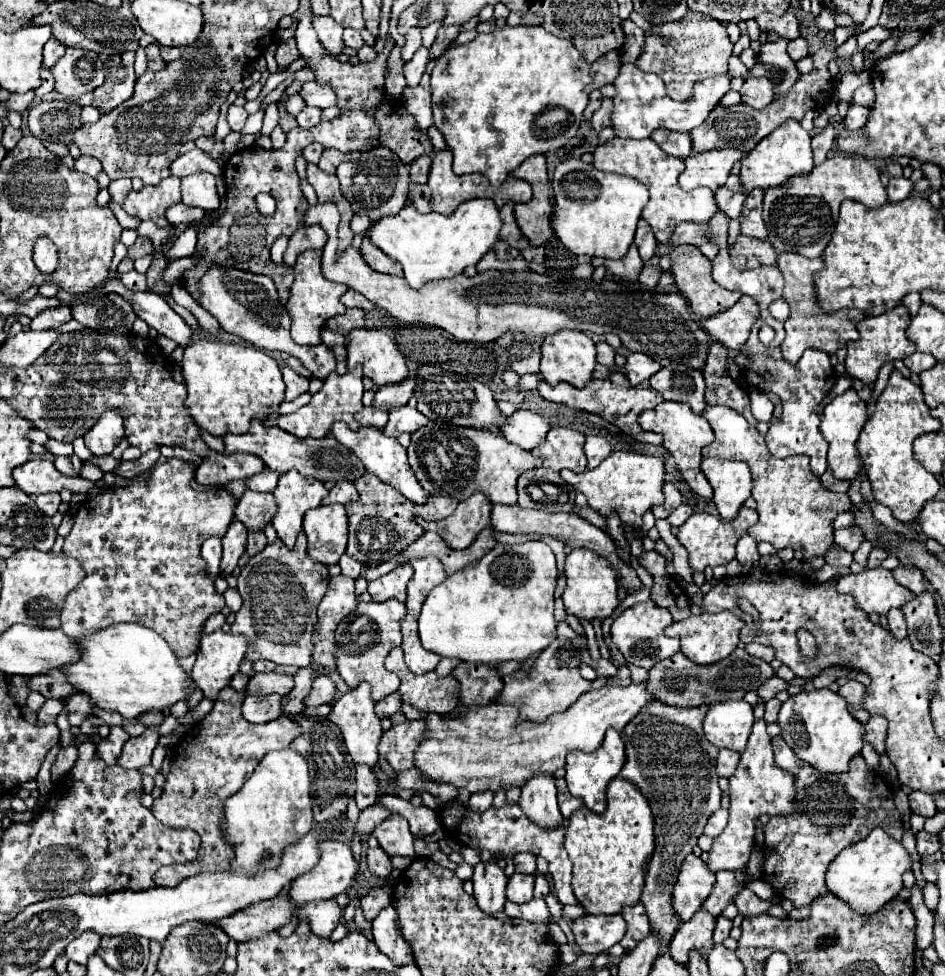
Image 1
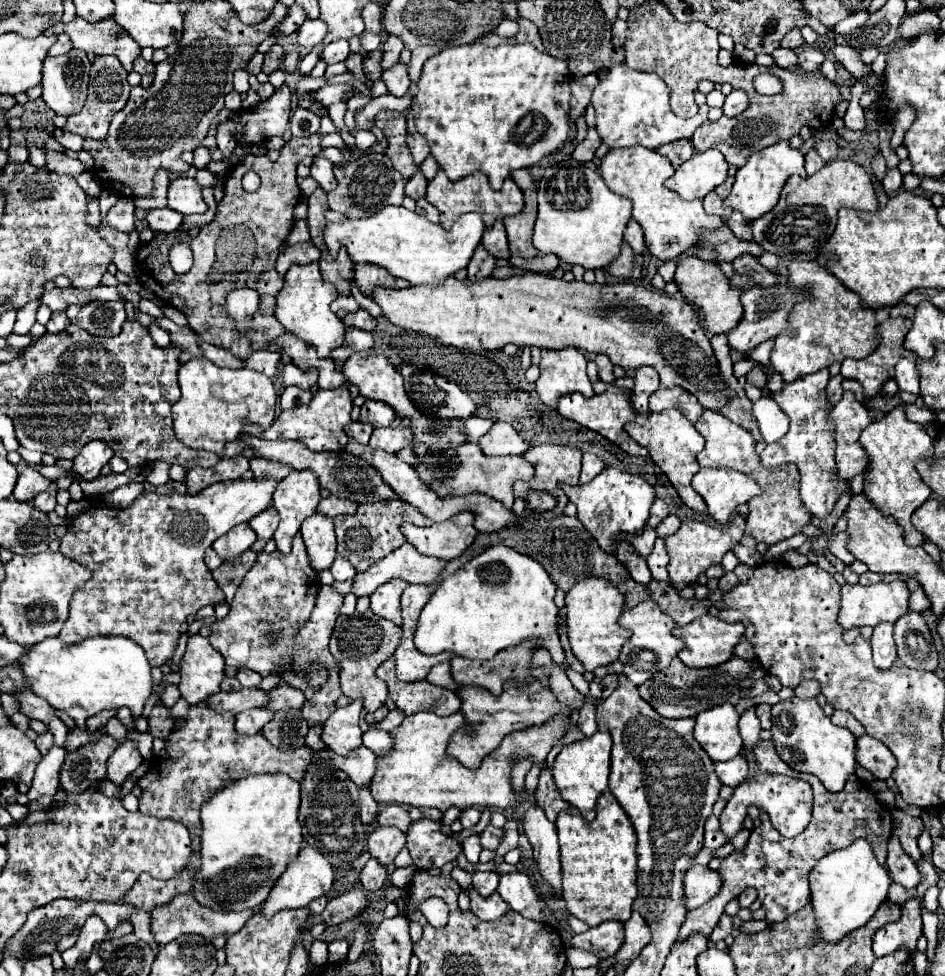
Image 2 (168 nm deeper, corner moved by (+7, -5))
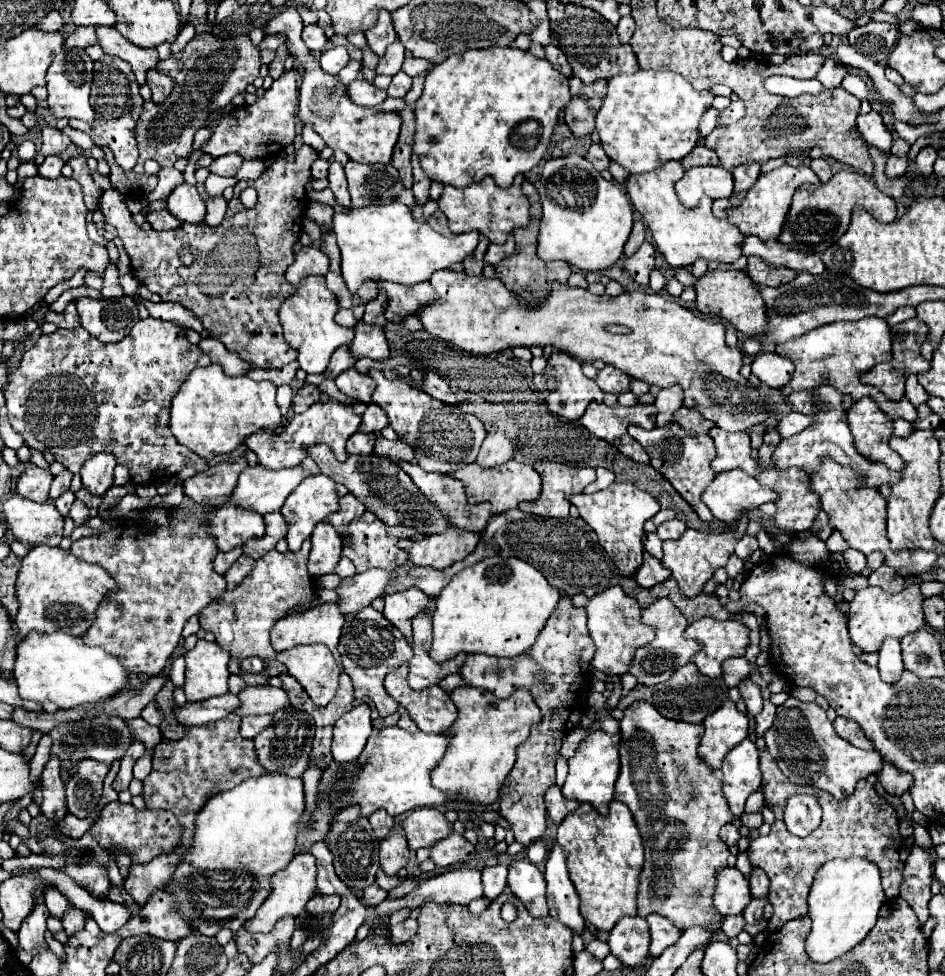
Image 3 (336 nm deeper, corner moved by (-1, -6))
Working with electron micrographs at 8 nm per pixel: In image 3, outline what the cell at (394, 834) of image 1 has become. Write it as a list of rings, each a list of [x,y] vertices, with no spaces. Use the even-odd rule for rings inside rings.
[[[392,832],[388,838],[380,842],[380,868],[386,874],[396,874],[400,868],[408,864],[408,842],[402,832]]]

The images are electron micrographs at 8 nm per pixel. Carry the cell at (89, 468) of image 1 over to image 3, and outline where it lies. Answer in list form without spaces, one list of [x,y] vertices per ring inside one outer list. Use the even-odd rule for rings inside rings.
[[[74,500],[72,510],[70,510],[68,516],[74,520],[76,526],[80,526],[86,518],[90,518],[90,514],[88,514],[88,506],[84,506],[84,502],[80,502],[80,500]]]

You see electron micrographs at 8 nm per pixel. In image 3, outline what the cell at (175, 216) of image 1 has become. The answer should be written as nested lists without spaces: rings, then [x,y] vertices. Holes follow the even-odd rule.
[[[168,210],[150,212],[150,214],[146,216],[146,220],[148,220],[148,222],[152,224],[152,228],[154,228],[154,230],[158,230],[158,232],[162,232],[162,230],[174,230],[174,228],[178,228],[178,226],[180,226],[178,218],[176,218],[176,216],[172,216]]]

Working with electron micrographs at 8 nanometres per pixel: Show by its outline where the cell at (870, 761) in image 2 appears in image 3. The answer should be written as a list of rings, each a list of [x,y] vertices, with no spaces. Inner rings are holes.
[[[884,760],[884,766],[876,776],[878,776],[880,784],[884,786],[884,790],[892,796],[900,796],[902,792],[906,792],[912,786],[912,776],[908,772],[894,768],[892,762],[888,762],[888,760]]]

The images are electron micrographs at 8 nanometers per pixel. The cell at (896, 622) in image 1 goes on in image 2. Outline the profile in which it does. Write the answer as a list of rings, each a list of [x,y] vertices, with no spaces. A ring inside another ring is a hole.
[[[888,623],[876,625],[870,645],[872,645],[872,655],[874,655],[874,665],[878,669],[890,669],[892,663],[896,661],[896,645],[892,639],[892,625],[888,625]]]

